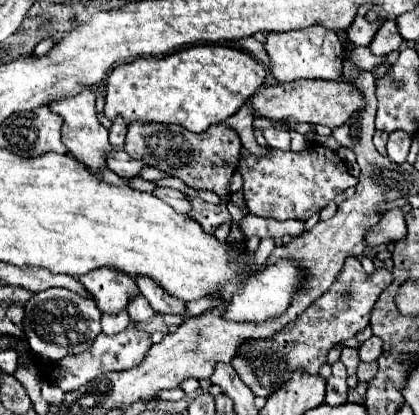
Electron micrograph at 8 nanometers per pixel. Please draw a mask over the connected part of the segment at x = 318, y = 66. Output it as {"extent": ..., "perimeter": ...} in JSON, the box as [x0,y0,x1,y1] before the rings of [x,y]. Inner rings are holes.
{"extent":[264,26,342,82],"perimeter":[[[310,26],[304,30],[292,32],[270,32],[264,44],[270,60],[272,60],[272,74],[278,82],[294,82],[300,78],[312,80],[340,80],[342,78],[342,42],[336,32],[324,26]]]}

